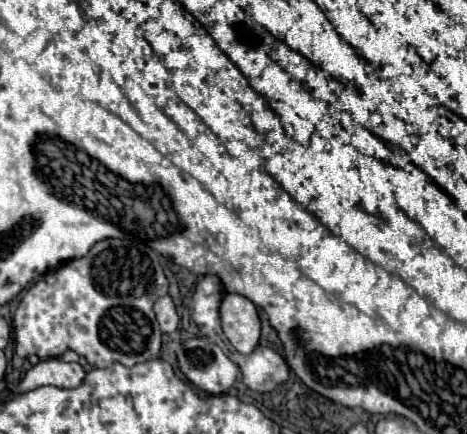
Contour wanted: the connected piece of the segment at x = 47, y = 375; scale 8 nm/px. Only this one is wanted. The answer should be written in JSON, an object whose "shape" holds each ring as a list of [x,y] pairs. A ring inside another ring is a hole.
{"shape":[[[61,358],[41,360],[33,366],[21,380],[19,392],[27,394],[39,386],[57,386],[57,388],[77,388],[85,378],[85,370],[79,362],[63,362]]]}

